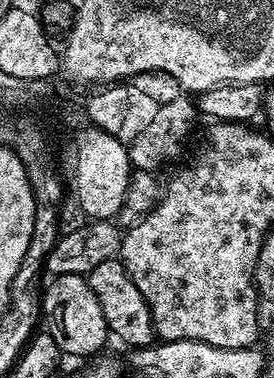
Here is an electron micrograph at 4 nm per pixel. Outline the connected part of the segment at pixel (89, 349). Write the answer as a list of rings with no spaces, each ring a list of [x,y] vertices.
[[[85,275],[60,276],[49,281],[48,287],[41,293],[41,323],[44,330],[56,342],[59,353],[70,356],[90,356],[102,348],[102,343],[108,340],[108,329],[104,322],[104,310],[100,310],[100,302],[96,302],[96,294],[92,294],[90,281]]]

